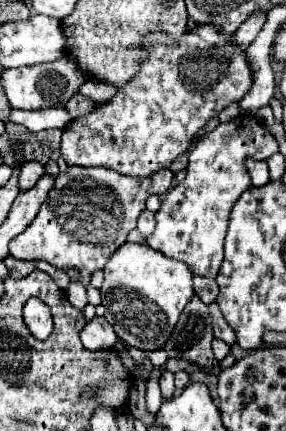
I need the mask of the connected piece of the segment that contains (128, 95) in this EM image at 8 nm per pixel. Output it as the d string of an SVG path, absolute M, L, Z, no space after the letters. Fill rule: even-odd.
M196 25L182 37L170 37L170 33L162 31L150 33L150 41L146 41L140 49L146 53L146 57L138 63L140 71L124 87L120 87L110 101L98 105L94 113L66 125L60 153L68 165L100 165L122 175L148 177L158 169L170 167L170 163L188 149L198 129L202 129L232 101L240 101L254 81L246 51L236 45L232 35L214 29L214 25Z

